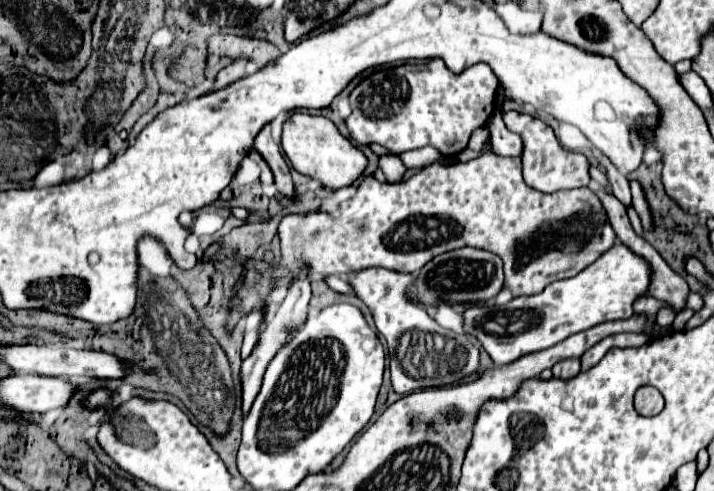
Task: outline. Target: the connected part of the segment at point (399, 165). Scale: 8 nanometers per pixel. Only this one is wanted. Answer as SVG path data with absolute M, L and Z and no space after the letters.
M397 155L380 156L379 167L383 171L389 183L401 181L403 175L407 171L404 164Z

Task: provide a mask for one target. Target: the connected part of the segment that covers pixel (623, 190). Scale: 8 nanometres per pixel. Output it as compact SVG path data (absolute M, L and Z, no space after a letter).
M605 154L599 156L599 164L605 166L605 170L607 170L607 178L609 178L609 182L611 182L613 194L615 194L625 206L631 206L631 192L629 192L627 178L625 178L619 170L615 170L615 166L611 164L611 160L609 160Z

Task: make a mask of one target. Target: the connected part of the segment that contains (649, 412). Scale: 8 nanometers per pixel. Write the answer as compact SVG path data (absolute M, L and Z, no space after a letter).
M652 386L640 387L634 396L634 406L641 416L655 416L663 410L665 400L659 390Z

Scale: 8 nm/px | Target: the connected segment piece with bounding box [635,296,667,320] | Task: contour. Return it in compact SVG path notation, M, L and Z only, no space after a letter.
M647 296L647 298L641 298L635 302L635 314L647 314L649 320L655 320L655 314L661 306L667 306L667 304L663 304L663 302L659 304L659 300Z

